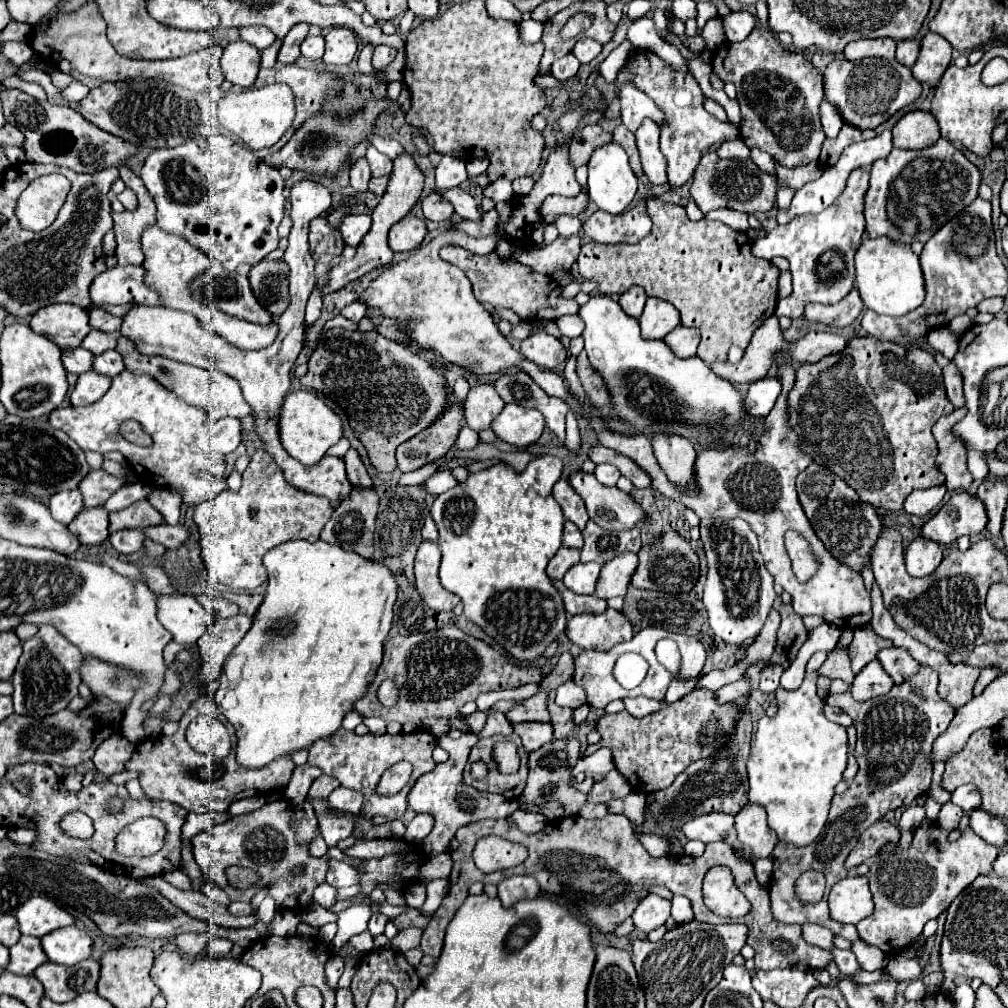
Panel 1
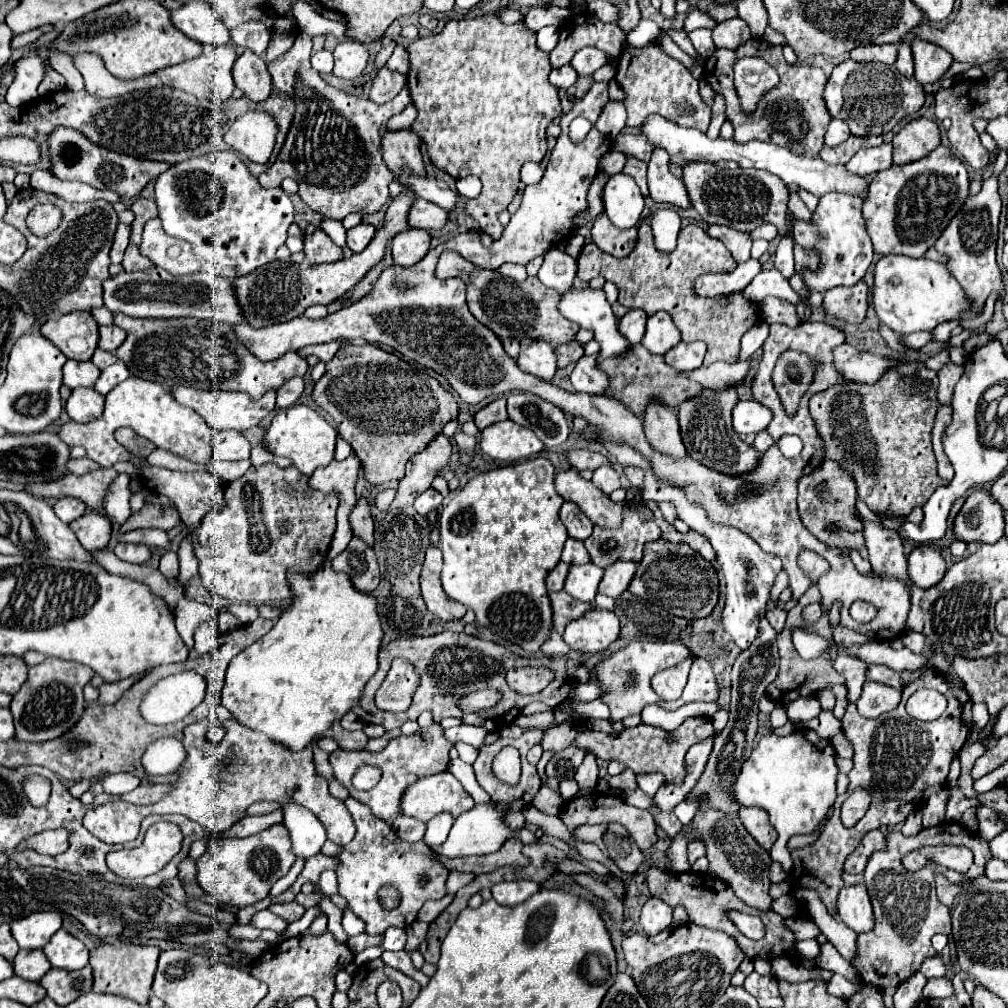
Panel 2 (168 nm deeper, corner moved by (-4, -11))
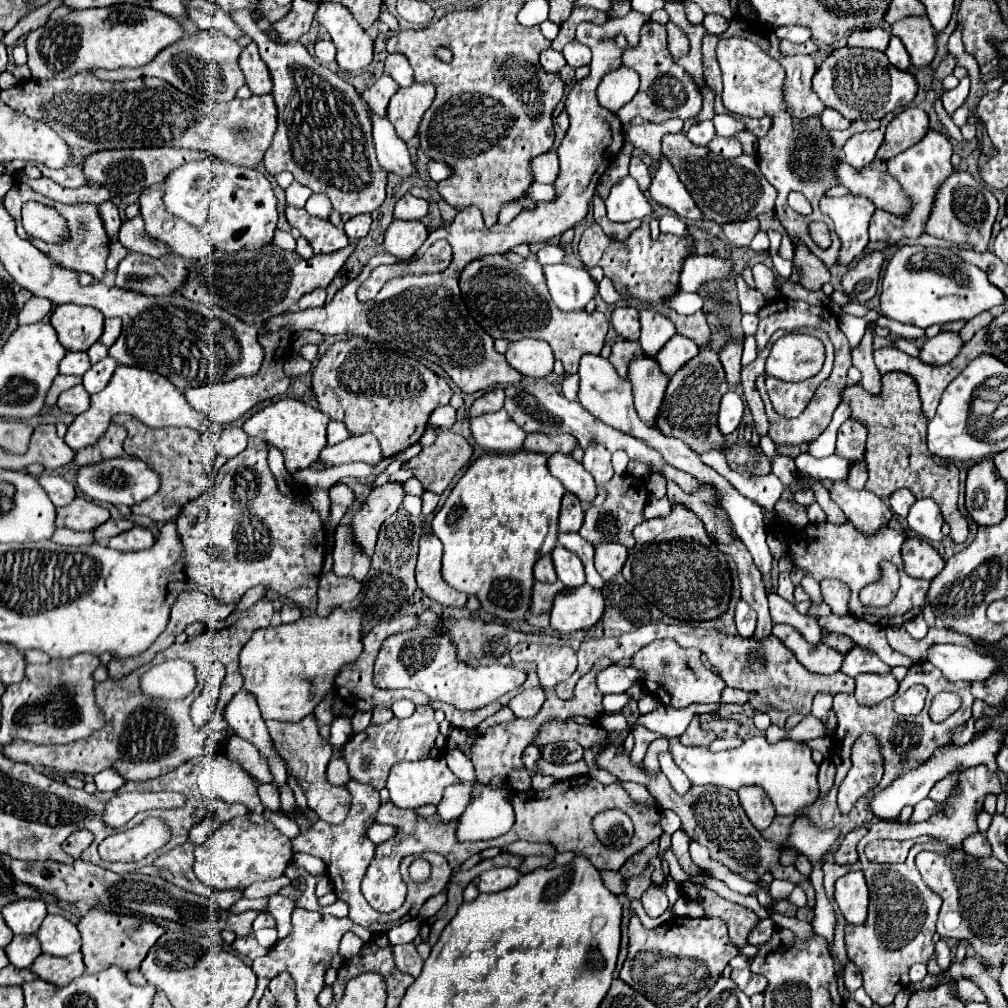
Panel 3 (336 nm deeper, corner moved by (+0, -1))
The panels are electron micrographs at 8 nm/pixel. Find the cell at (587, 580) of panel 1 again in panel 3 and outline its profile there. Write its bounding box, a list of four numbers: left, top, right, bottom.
[552,545,586,589]

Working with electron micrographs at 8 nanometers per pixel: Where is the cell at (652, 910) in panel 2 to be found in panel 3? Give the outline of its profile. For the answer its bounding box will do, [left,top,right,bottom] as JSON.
[642,889,668,917]

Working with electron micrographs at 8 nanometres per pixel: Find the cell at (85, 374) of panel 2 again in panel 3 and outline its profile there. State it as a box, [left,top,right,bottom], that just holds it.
[60,351,90,375]

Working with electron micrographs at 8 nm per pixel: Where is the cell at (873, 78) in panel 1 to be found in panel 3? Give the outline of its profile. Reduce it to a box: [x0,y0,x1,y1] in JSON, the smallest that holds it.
[814,49,918,121]

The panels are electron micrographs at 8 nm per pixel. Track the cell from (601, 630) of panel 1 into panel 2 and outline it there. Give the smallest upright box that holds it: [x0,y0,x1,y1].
[562,607,620,653]

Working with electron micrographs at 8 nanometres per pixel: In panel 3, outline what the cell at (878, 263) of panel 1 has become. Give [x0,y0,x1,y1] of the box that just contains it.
[880,245,1004,329]

